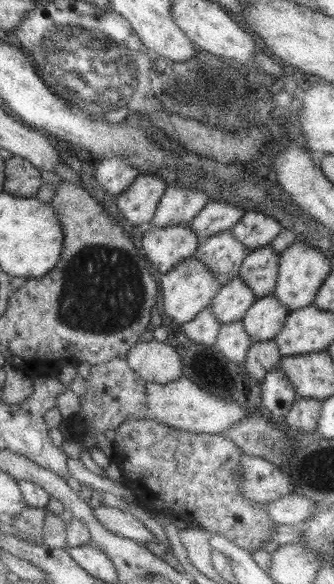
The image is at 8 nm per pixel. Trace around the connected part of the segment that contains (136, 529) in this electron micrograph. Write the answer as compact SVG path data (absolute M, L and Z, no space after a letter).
M101 504L93 509L95 518L103 524L103 528L127 539L138 541L147 546L150 542L156 541L154 535L147 529L139 519L130 512L121 508L108 507Z

